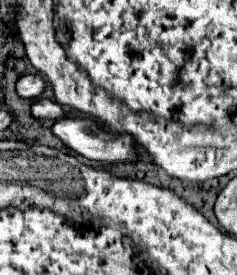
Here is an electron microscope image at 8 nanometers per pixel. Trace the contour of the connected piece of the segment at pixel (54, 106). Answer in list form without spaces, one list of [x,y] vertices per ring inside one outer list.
[[[35,100],[31,112],[35,118],[51,118],[51,120],[59,120],[65,116],[65,110],[53,100]]]

